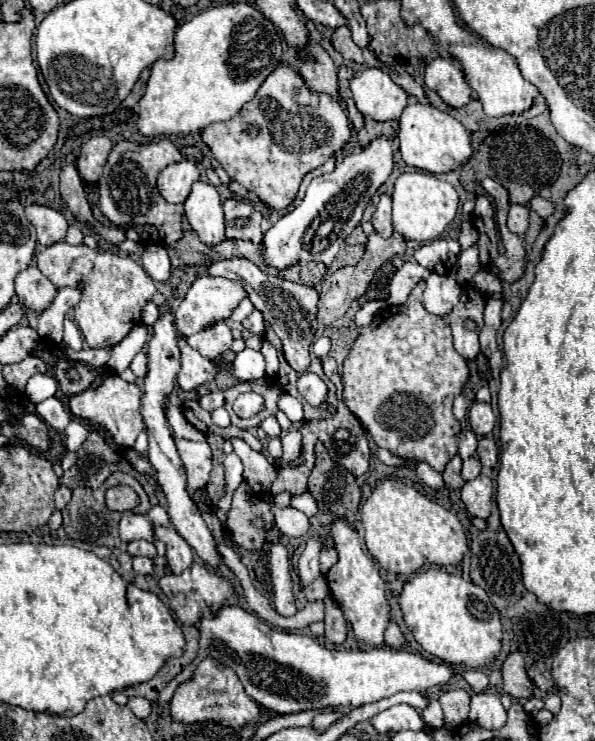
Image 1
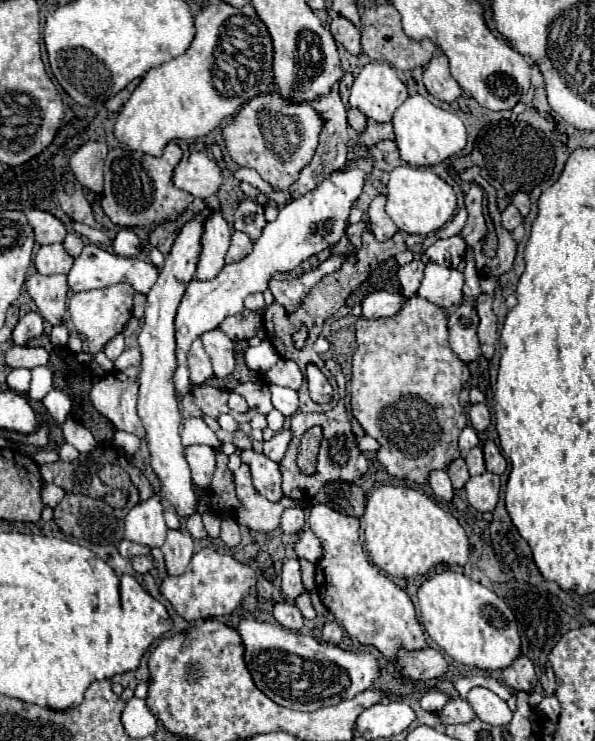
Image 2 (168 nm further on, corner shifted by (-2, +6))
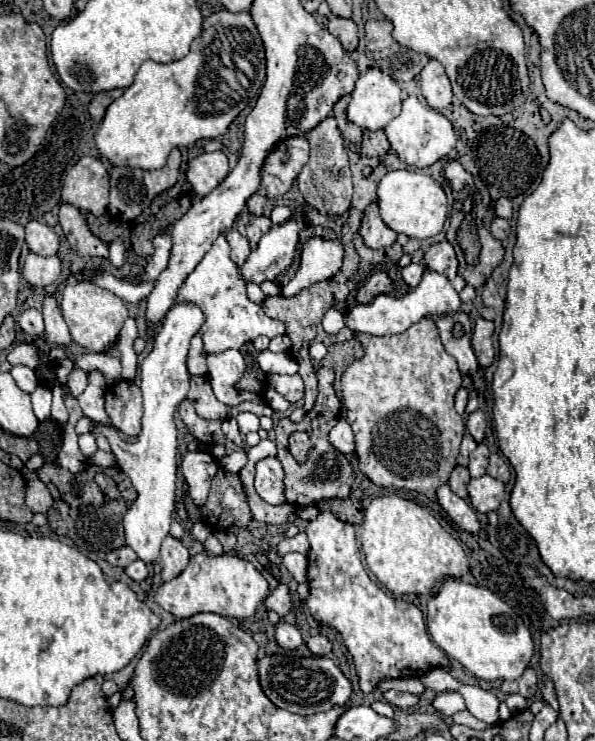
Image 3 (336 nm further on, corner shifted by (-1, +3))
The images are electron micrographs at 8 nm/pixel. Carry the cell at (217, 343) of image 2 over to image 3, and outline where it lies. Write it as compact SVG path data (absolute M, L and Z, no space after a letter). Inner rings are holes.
M227 349L221 353L209 353L207 365L213 393L221 403L239 405L243 401L251 401L257 397L255 393L239 393L235 389L237 381L241 379L241 371L245 371L245 361L239 351Z

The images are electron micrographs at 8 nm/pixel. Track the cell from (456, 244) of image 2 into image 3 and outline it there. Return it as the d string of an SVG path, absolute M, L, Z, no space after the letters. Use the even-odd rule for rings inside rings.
M441 241L441 243L435 243L423 257L423 263L437 271L437 273L443 273L447 275L449 279L453 279L457 275L457 257L455 257L455 249L449 241Z

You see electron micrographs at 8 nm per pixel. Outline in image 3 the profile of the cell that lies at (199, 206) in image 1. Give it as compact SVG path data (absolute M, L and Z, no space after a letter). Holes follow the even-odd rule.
M219 235L217 241L211 245L207 255L195 267L195 271L185 279L183 287L177 293L177 303L197 303L207 321L201 327L201 337L207 353L219 353L225 349L239 349L243 343L253 341L259 335L277 337L285 333L281 321L269 319L261 305L255 305L245 295L245 283L237 275L237 265L229 259L229 243L225 235Z

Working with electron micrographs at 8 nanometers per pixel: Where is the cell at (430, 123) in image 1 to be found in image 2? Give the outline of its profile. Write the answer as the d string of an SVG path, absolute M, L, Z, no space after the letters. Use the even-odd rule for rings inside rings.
M420 94L406 98L406 102L396 110L392 124L394 124L394 134L396 134L394 142L398 146L398 152L402 160L406 160L410 166L440 164L448 156L458 154L466 146L464 122L456 114L438 108Z

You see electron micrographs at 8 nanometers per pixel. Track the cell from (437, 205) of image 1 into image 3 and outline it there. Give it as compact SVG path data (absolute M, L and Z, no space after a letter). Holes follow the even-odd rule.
M407 169L389 171L381 179L377 195L379 195L377 203L381 209L381 217L395 233L403 233L407 237L417 237L417 239L427 239L427 237L437 235L445 225L445 219L449 213L447 195L443 187L429 175L407 171Z

